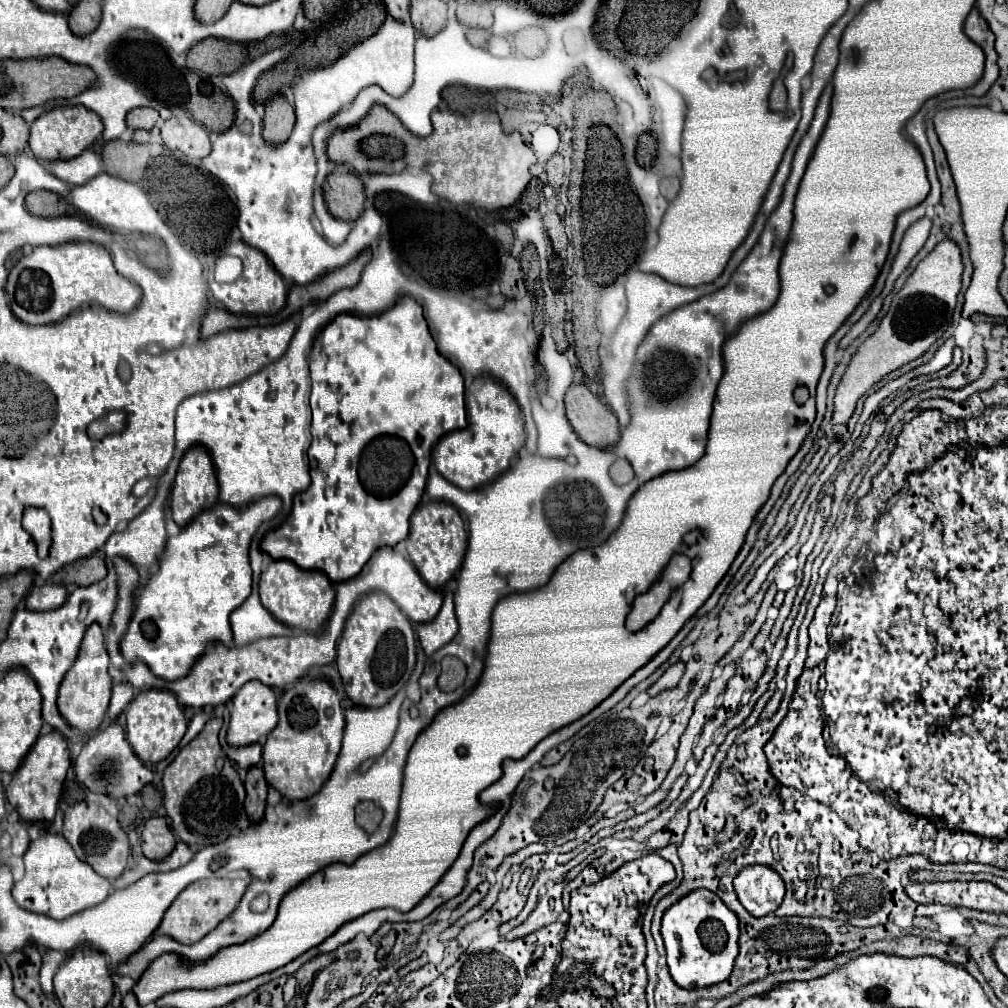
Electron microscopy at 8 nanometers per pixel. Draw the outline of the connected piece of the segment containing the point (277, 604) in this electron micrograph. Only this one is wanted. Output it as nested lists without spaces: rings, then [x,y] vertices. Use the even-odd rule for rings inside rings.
[[[271,560],[259,580],[259,596],[263,606],[287,626],[303,632],[319,632],[333,608],[335,588],[321,570],[301,570],[291,560]]]

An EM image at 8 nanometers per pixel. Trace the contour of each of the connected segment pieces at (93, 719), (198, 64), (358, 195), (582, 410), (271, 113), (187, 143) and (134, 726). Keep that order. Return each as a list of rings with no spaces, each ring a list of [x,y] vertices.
[[[95,622],[85,630],[79,654],[73,662],[73,666],[69,668],[69,672],[65,674],[61,688],[59,688],[59,712],[63,714],[63,718],[73,726],[79,728],[83,734],[91,734],[95,732],[101,722],[105,720],[105,710],[109,706],[109,698],[111,698],[111,676],[107,672],[109,666],[109,656],[103,644],[103,630],[101,626]]]
[[[205,38],[187,52],[187,68],[205,74],[231,74],[247,60],[251,54],[245,44],[219,38]]]
[[[337,164],[325,180],[323,196],[329,212],[341,220],[355,220],[363,212],[363,182],[357,174],[349,172],[345,164]]]
[[[577,382],[565,394],[567,418],[577,436],[589,446],[605,448],[619,440],[621,426],[611,408],[595,396],[587,384]]]
[[[275,94],[265,102],[263,138],[271,144],[285,142],[295,124],[295,110],[283,94]]]
[[[187,116],[165,120],[161,126],[161,138],[167,148],[179,150],[191,158],[205,158],[211,152],[207,130]]]
[[[145,690],[139,692],[125,708],[127,716],[127,740],[133,746],[139,760],[155,764],[171,754],[173,748],[179,746],[185,730],[187,730],[187,718],[183,716],[183,708],[179,706],[175,694],[169,690]]]

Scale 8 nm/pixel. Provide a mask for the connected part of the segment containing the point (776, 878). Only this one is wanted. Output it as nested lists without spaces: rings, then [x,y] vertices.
[[[745,866],[733,880],[739,902],[753,916],[767,916],[775,912],[785,894],[783,878],[771,866]]]

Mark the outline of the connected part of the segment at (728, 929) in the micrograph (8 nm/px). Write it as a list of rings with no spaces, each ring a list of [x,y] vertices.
[[[693,890],[687,896],[683,896],[681,900],[677,900],[673,906],[669,906],[663,914],[661,936],[665,940],[669,974],[681,988],[703,988],[703,986],[713,986],[717,982],[727,980],[731,970],[733,970],[733,960],[739,954],[739,948],[737,948],[739,918],[711,890]]]

